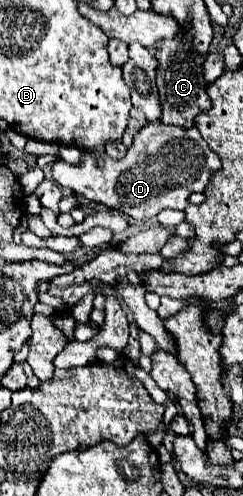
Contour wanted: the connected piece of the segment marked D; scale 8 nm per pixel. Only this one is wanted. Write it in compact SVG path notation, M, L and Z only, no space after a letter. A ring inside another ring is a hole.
M156 121L144 125L134 135L132 145L122 159L104 155L102 163L96 163L96 155L84 151L80 165L70 165L62 159L56 161L52 177L60 187L70 189L74 195L122 211L136 221L146 221L156 217L162 209L184 211L190 203L188 197L192 193L202 193L212 175L220 169L220 157L208 147L196 127L168 127Z

